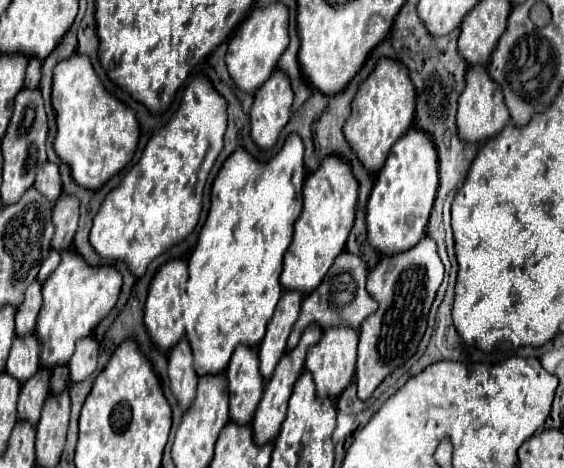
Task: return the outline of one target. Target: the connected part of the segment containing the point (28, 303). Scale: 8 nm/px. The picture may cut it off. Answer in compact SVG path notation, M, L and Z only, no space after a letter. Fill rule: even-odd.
M34 280L26 290L24 302L16 310L16 336L34 332L40 308L42 308L42 286L40 282Z

